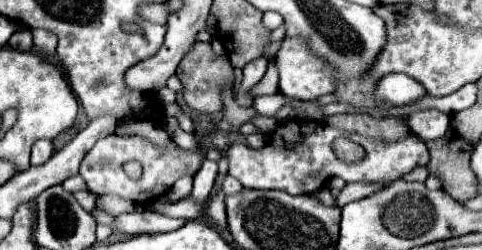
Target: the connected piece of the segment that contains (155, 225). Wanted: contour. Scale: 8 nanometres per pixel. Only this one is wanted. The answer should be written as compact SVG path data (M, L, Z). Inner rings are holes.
M136 210L130 214L120 214L116 216L116 226L114 230L126 232L126 234L156 234L156 232L172 232L184 226L188 220L184 218L170 218L156 214L152 210Z

